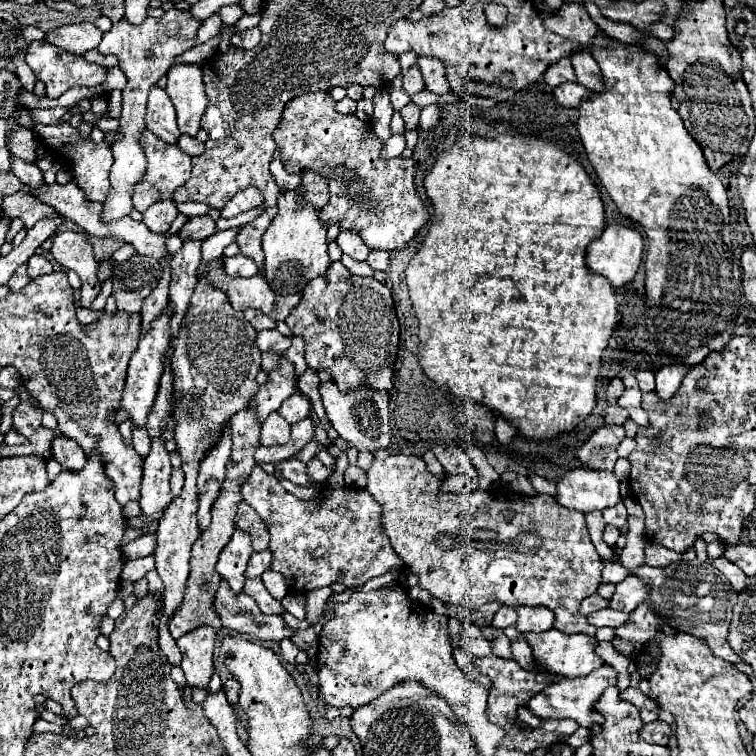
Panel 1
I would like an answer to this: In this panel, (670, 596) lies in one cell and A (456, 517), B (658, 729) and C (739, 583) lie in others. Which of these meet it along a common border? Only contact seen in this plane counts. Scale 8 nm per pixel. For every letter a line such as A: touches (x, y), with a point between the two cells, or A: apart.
A: touches (601, 570)
B: apart
C: touches (724, 577)

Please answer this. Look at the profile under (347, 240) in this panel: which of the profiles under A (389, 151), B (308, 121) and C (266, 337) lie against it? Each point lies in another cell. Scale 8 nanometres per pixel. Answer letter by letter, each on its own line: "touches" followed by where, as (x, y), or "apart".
A: apart
B: touches (359, 236)
C: apart

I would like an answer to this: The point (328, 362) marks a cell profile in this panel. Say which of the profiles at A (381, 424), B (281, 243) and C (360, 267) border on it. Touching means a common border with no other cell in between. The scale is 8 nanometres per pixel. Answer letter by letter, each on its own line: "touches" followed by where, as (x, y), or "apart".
A: touches (359, 385)
B: touches (316, 278)
C: touches (352, 272)

